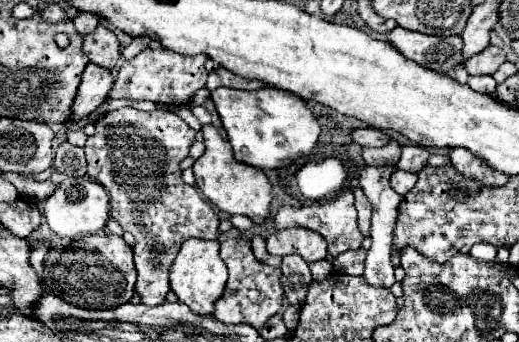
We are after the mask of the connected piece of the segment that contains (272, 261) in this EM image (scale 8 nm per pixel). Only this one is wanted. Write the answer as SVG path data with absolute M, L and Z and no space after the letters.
M255 235L251 239L252 250L254 256L264 262L264 264L270 264L270 266L280 266L282 264L282 258L280 256L272 256L268 254L265 245L265 239L261 235Z

